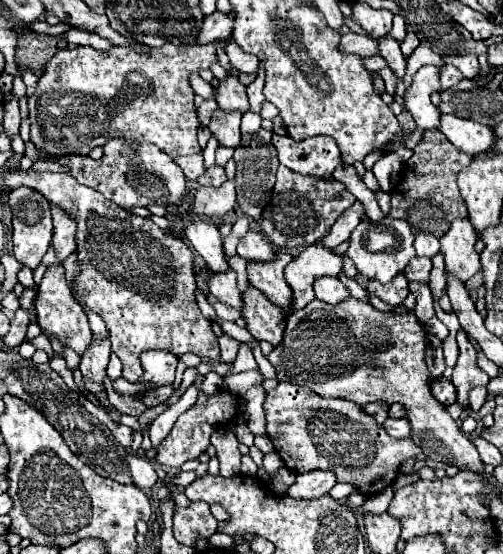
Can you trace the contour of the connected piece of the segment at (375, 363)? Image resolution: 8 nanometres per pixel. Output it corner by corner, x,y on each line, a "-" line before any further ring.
313,300
301,310
295,310
287,316
287,328
283,342
273,348
273,352
267,356
269,362
275,366
279,380
293,382
299,386
307,386
309,390
317,392
325,398
345,398
359,406
375,400
383,400
387,404
401,402
407,408
407,416
411,420
411,438
423,448
425,456
443,462
443,464
455,464
455,466
467,466
473,472
483,472
483,462
479,458
479,452
475,444
469,440
469,436
463,434
459,424
449,416
445,407
440,404
429,390
429,370
425,366
425,328
417,322
413,312
379,312
373,310
371,304
361,300
345,300
343,304
331,306
323,304
321,300

